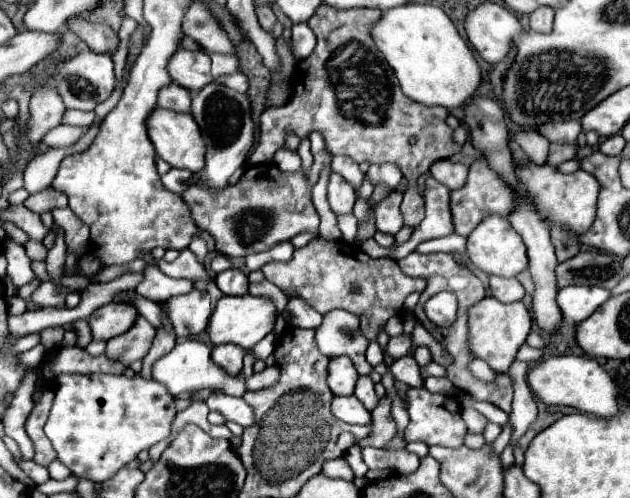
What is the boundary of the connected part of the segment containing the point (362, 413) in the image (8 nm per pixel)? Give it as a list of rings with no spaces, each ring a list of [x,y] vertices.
[[[334,395],[334,399],[332,399],[332,415],[336,419],[352,423],[352,425],[368,425],[372,421],[370,411],[354,395],[346,395],[346,397]]]

